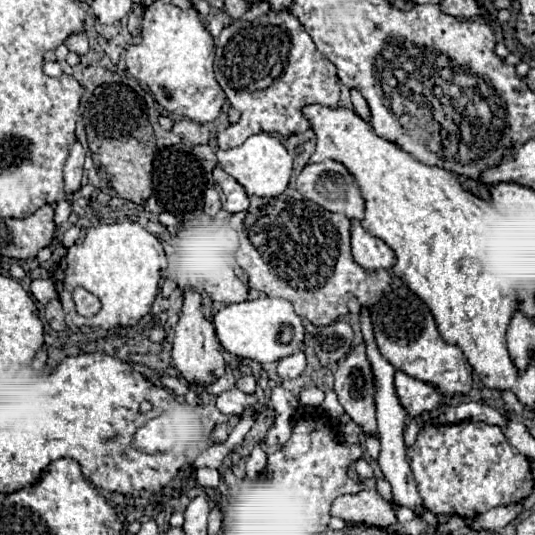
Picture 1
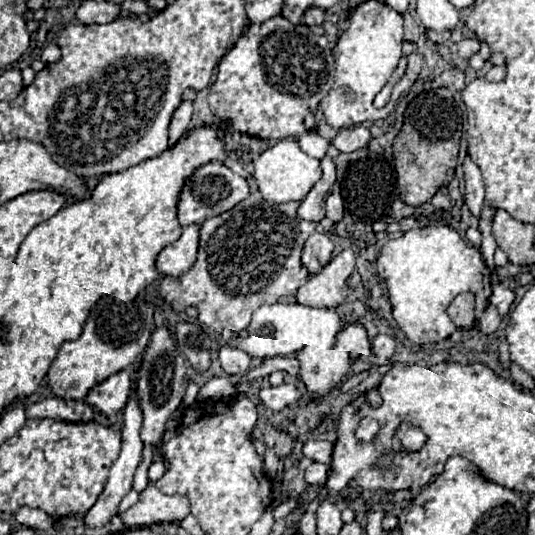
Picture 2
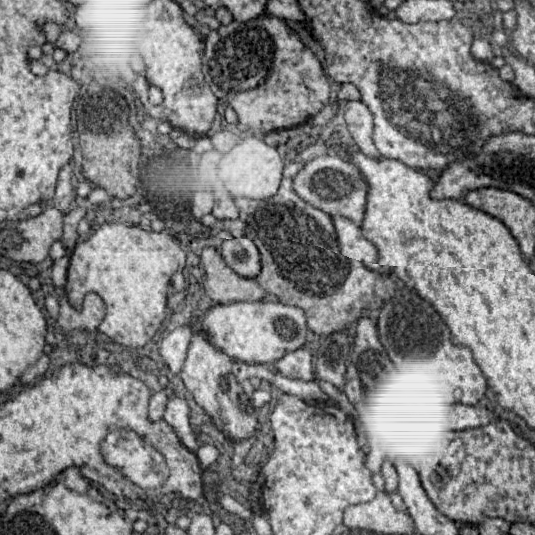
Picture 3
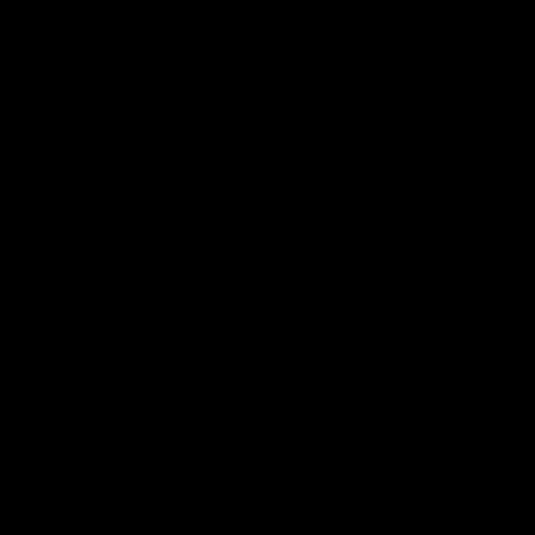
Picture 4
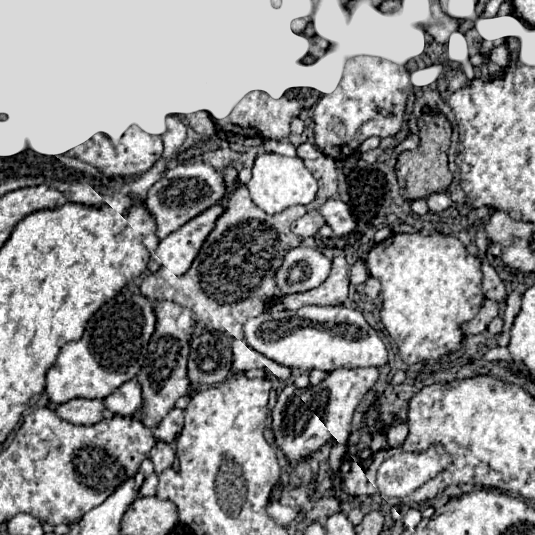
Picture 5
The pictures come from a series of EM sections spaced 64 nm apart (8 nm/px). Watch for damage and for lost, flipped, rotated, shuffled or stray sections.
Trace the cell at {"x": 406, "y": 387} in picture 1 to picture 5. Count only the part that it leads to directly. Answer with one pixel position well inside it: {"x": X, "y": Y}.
{"x": 124, "y": 401}

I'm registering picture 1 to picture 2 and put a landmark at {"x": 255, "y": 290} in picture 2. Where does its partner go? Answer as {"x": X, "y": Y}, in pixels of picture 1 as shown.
{"x": 291, "y": 286}

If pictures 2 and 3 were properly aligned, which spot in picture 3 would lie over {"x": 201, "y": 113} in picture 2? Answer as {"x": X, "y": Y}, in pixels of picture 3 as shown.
{"x": 336, "y": 108}

